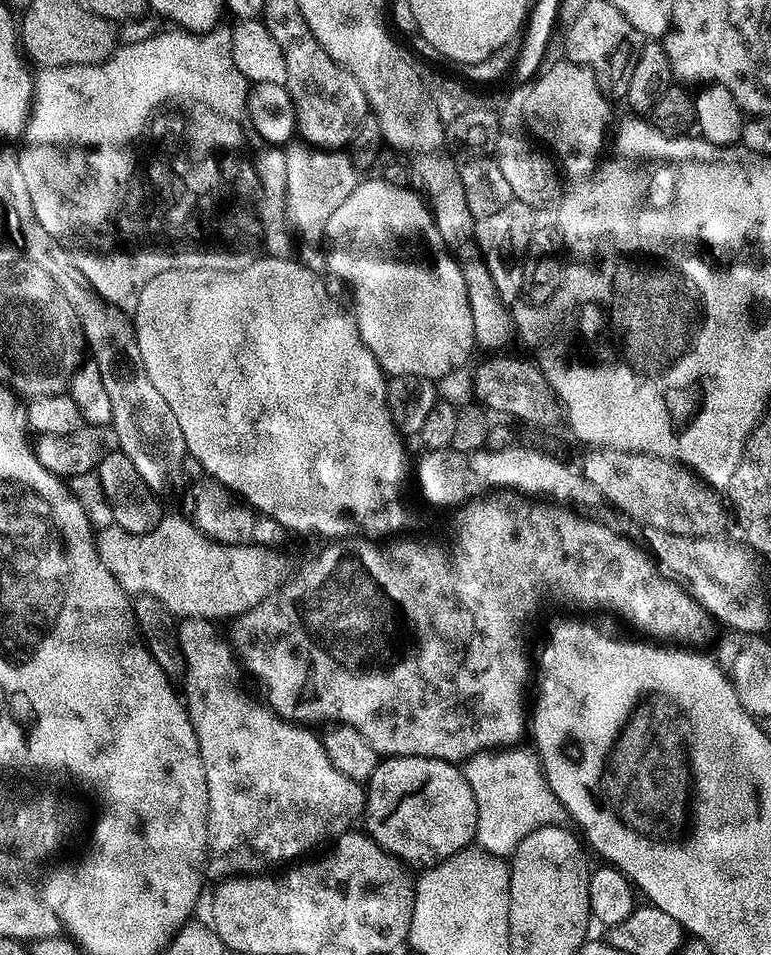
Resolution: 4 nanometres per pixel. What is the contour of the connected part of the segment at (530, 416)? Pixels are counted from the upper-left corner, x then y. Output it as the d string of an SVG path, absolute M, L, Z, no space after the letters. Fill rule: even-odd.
M508 354L491 355L494 357L477 366L476 373L472 376L472 388L477 396L475 399L493 413L506 412L538 428L556 428L559 424L563 425L566 420L564 406L556 397L550 382L546 382L546 378L540 373L539 367L531 359L518 360L514 356L504 355Z

